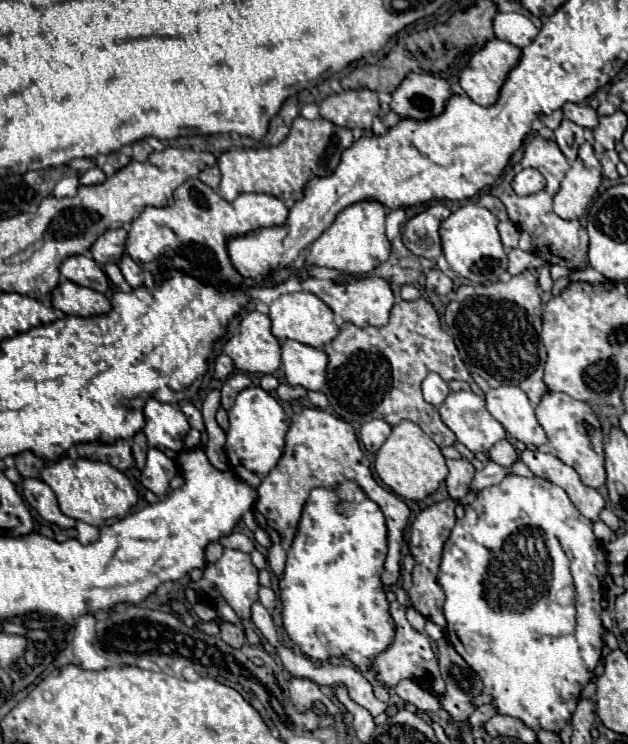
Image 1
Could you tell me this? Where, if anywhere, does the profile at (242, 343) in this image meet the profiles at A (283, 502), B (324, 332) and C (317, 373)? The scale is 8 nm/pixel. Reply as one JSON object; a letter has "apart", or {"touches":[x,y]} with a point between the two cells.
{"A":"apart","B":{"touches":[271,330]},"C":{"touches":[280,355]}}

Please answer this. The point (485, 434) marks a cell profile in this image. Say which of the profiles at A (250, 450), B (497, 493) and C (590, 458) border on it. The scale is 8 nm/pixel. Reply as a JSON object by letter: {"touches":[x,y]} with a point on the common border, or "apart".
{"A":"apart","B":"apart","C":"apart"}

